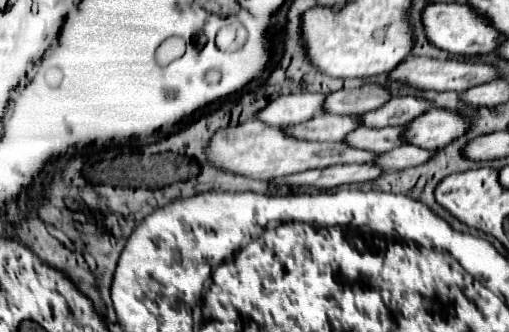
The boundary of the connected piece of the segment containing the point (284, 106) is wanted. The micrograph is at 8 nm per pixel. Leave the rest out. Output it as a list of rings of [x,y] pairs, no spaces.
[[[289,93],[273,99],[265,109],[261,109],[255,119],[269,123],[269,125],[279,125],[279,127],[289,127],[289,125],[299,125],[305,123],[321,113],[325,113],[325,93]]]

